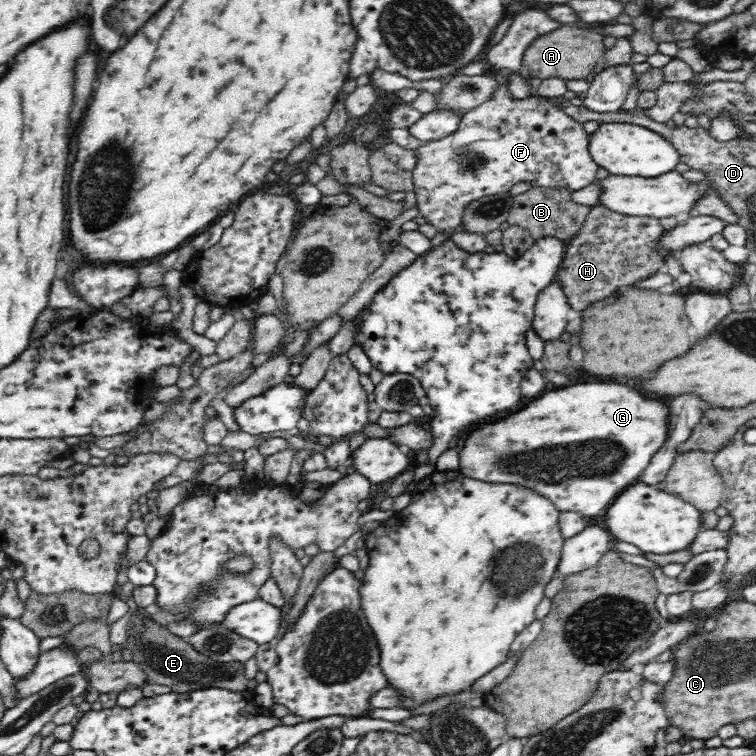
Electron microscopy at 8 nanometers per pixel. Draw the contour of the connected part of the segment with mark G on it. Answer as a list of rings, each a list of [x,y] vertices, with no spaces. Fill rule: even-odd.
[[[576,384],[546,392],[512,416],[467,431],[462,448],[457,450],[458,470],[464,476],[482,482],[532,488],[551,500],[559,512],[574,511],[584,516],[596,516],[605,512],[618,495],[638,480],[652,455],[667,439],[666,406],[660,400],[644,398],[624,384]]]

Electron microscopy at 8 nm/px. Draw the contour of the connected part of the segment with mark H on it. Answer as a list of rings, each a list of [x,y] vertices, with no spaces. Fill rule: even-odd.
[[[599,204],[592,206],[582,229],[566,242],[557,274],[570,306],[581,311],[588,304],[614,294],[620,286],[632,286],[665,271],[665,255],[659,248],[659,240],[664,234],[656,218],[623,216]]]

